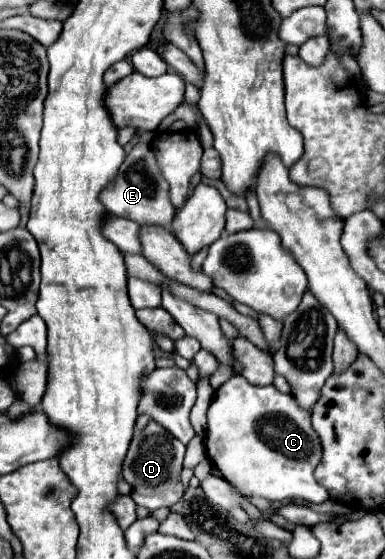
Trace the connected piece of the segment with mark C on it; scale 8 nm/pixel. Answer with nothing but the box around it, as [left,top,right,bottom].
[207,376,329,504]

